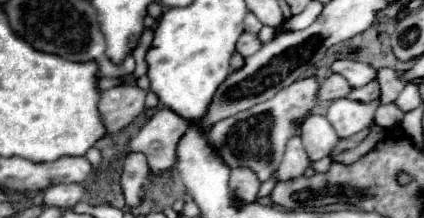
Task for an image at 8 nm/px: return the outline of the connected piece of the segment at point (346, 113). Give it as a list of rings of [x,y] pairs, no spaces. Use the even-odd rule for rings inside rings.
[[[340,98],[340,100],[332,102],[326,118],[332,124],[332,128],[336,130],[336,134],[340,134],[340,138],[346,138],[346,136],[352,136],[352,134],[364,130],[372,122],[379,105],[379,100],[358,102],[358,100]]]

